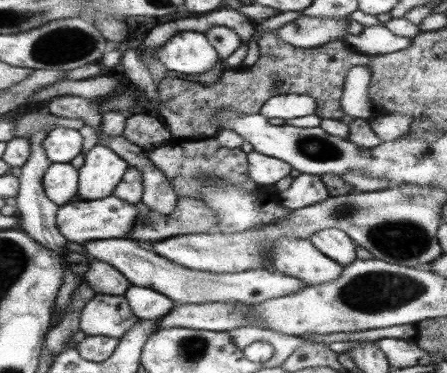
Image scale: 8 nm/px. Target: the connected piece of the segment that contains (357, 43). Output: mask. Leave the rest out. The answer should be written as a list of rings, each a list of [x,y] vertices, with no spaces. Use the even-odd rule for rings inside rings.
[[[384,25],[366,27],[360,35],[346,35],[343,43],[361,55],[386,55],[403,51],[412,45],[413,39],[397,37]]]

